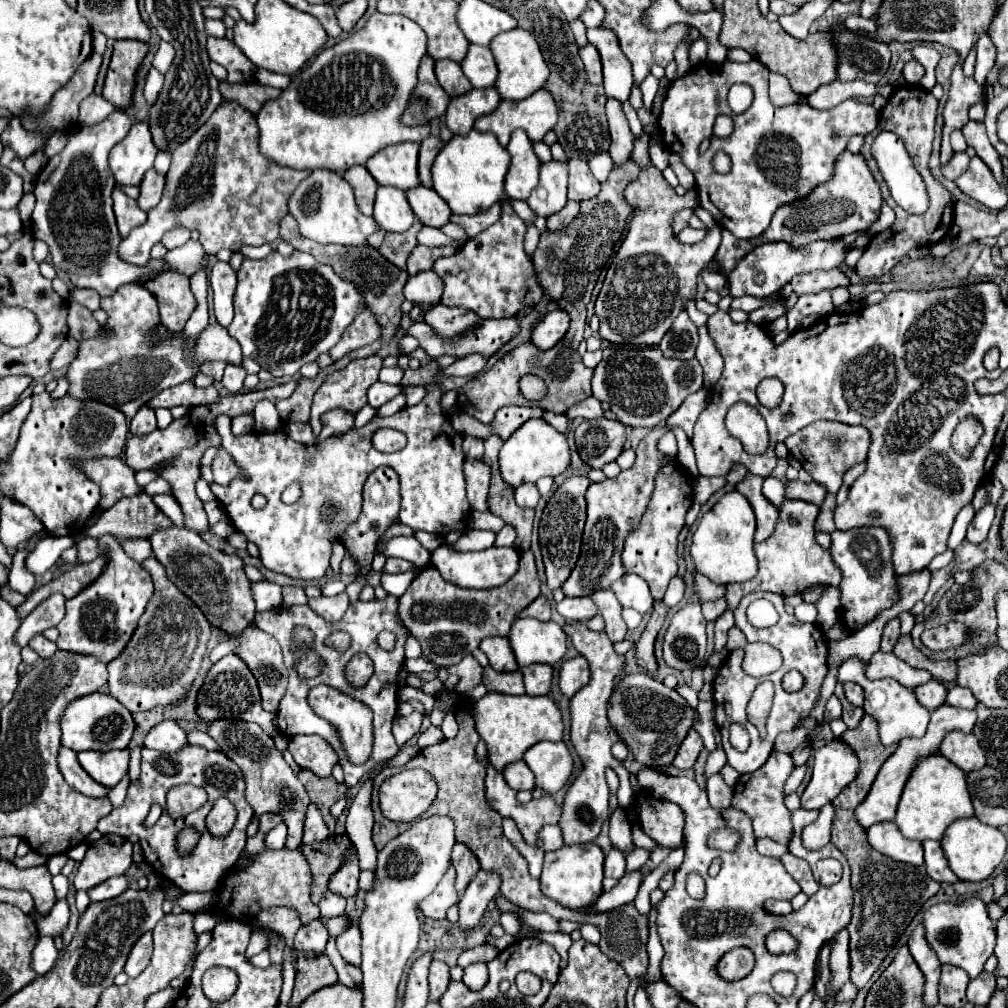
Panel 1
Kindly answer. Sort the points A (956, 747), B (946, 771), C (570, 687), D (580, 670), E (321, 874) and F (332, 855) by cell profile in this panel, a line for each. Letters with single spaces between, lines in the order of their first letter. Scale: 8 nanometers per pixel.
A
B
C D
E F

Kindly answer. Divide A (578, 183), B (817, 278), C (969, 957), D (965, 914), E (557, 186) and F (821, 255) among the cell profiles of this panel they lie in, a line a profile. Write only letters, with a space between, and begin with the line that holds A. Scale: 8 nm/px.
A
B
C D
E
F

